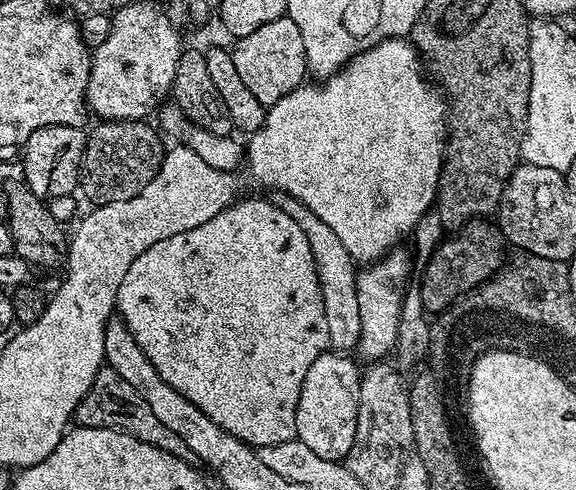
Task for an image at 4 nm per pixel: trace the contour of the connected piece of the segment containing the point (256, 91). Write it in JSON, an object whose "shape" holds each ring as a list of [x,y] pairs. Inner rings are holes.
{"shape":[[[289,16],[274,18],[274,22],[266,22],[266,26],[258,26],[254,34],[246,34],[231,45],[234,67],[242,77],[242,83],[249,88],[250,94],[258,98],[266,106],[277,104],[286,94],[305,83],[309,75],[306,62],[306,46],[302,46],[302,30],[298,30],[298,22]]]}

